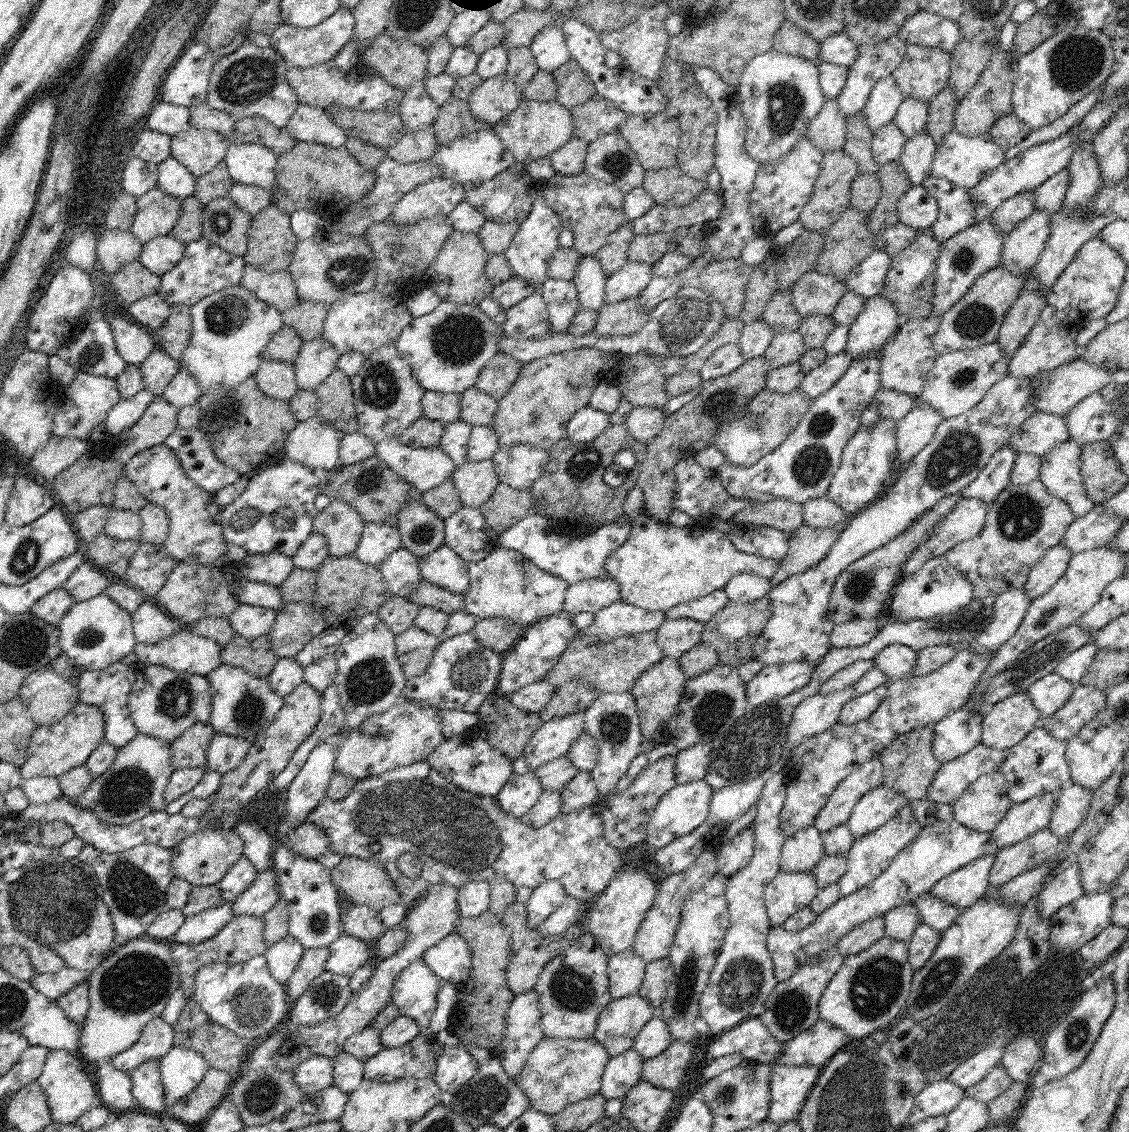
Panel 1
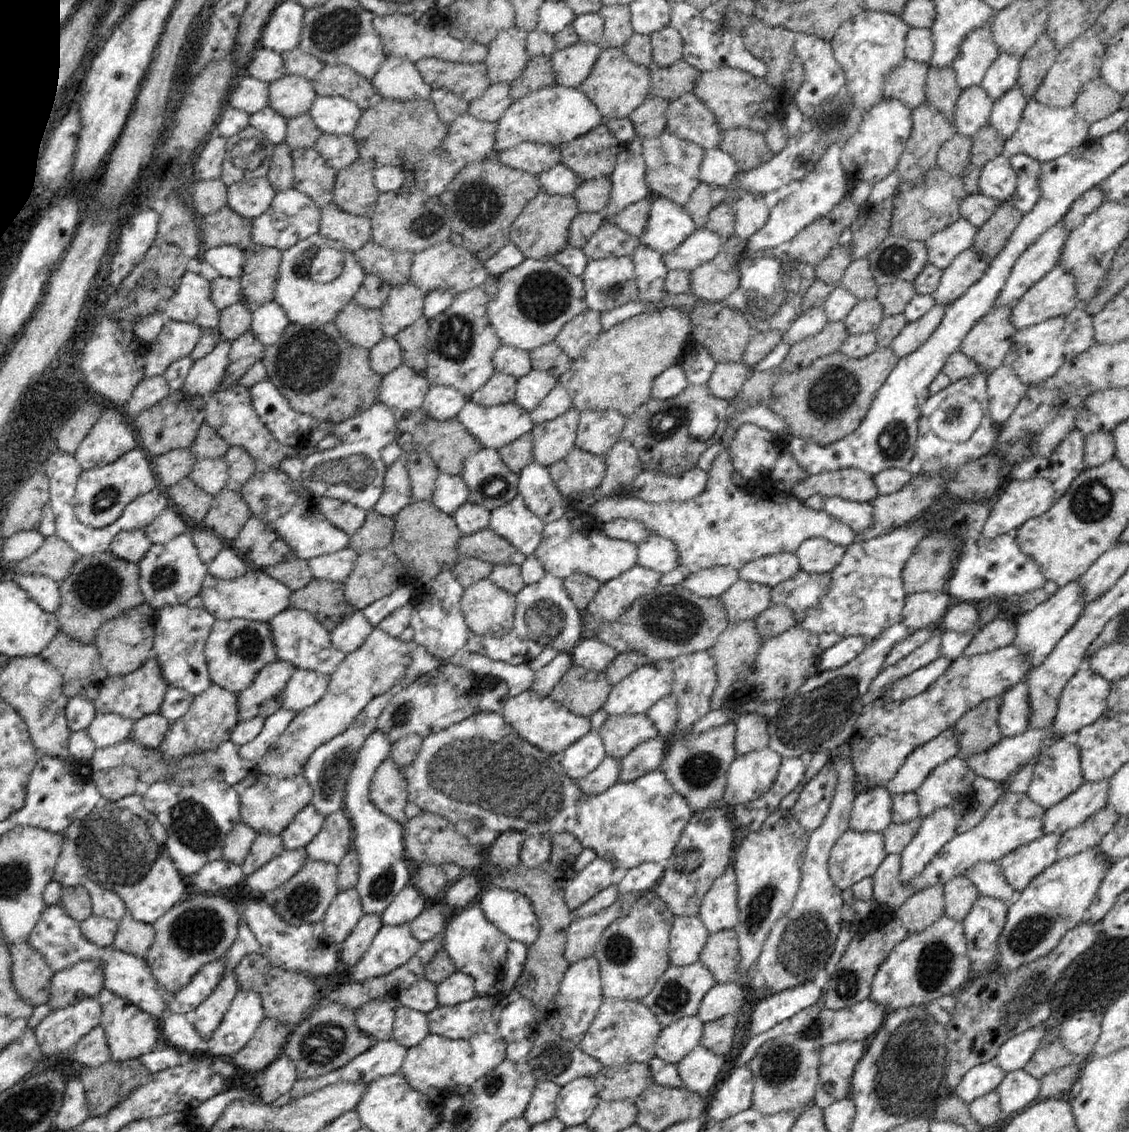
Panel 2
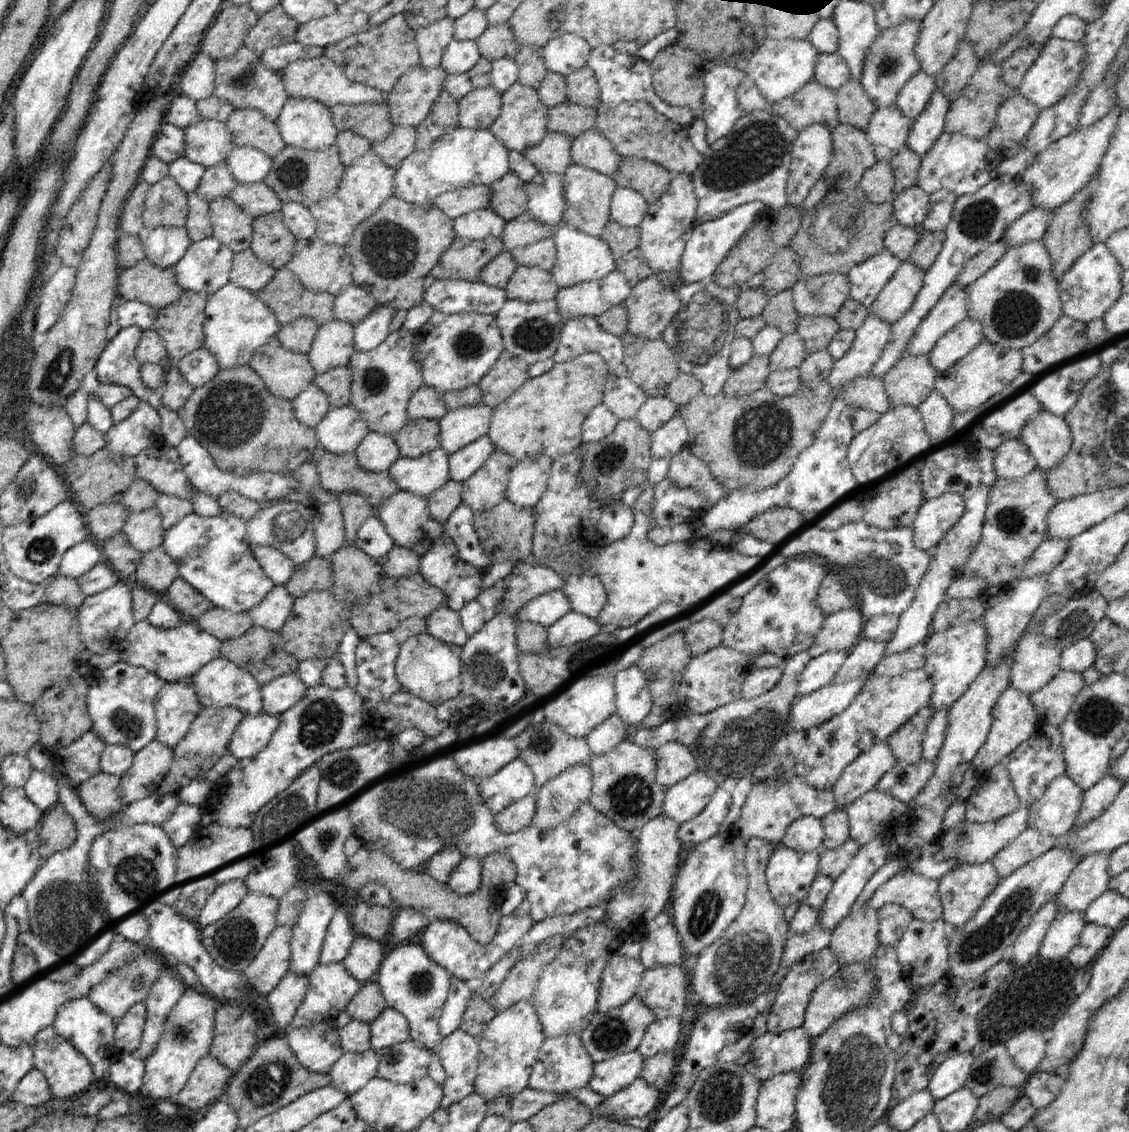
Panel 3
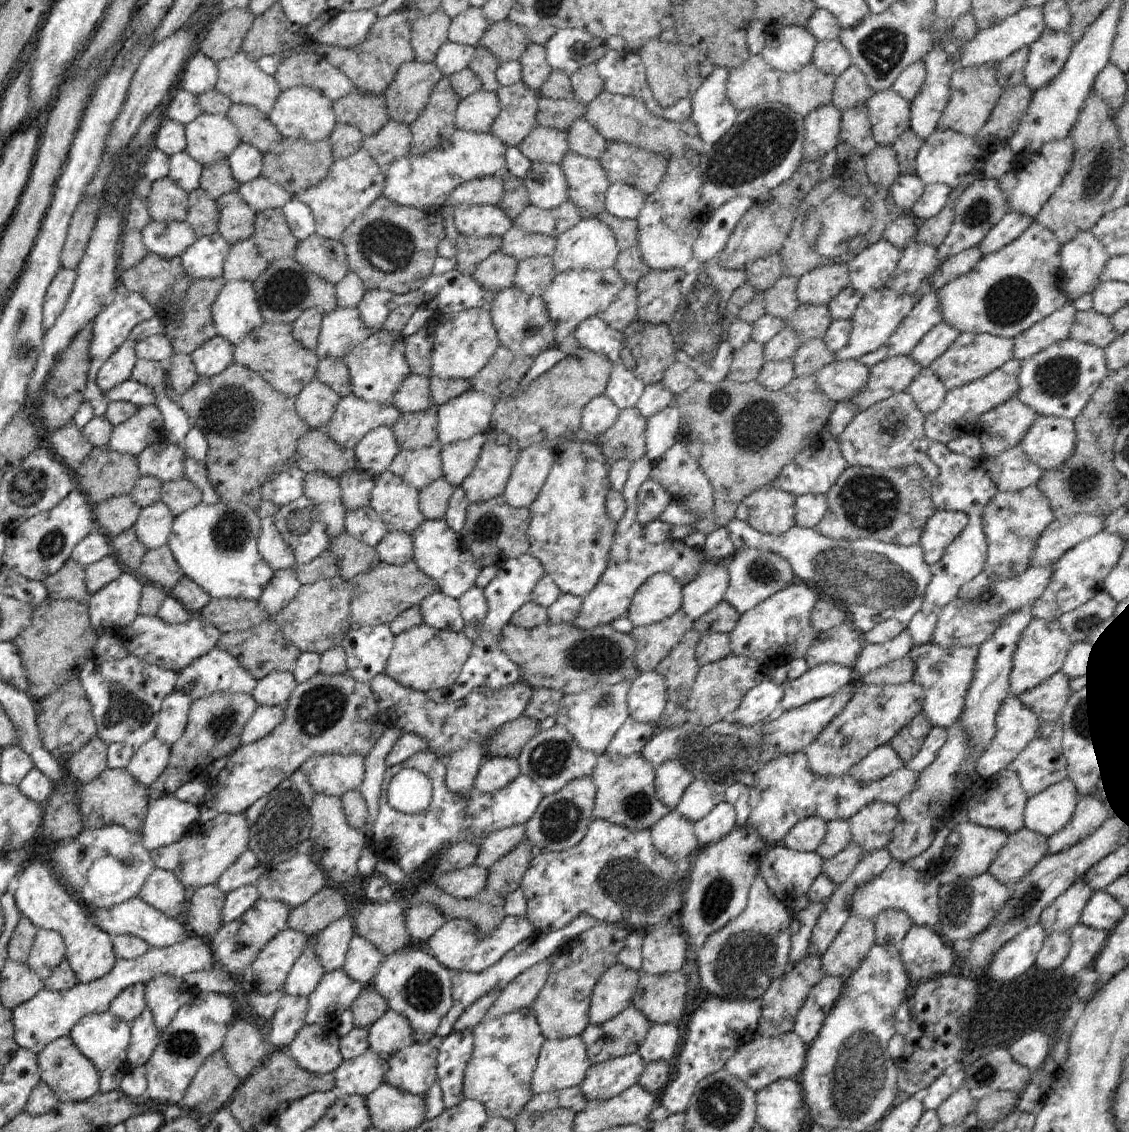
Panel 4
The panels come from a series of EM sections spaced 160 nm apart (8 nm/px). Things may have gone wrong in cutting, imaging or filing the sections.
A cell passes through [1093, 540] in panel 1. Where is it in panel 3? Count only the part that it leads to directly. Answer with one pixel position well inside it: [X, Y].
[1049, 554]

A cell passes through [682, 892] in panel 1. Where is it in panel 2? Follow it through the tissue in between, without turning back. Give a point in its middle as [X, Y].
[719, 912]

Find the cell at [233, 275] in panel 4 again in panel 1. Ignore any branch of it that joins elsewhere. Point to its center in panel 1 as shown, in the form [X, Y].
[277, 289]

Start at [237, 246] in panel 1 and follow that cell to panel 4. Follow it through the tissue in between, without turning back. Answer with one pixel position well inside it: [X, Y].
[236, 223]

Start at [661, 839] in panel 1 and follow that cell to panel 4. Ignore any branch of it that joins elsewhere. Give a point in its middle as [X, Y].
[700, 799]

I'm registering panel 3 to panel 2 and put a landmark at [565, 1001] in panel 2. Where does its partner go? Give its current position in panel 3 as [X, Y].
[505, 1037]

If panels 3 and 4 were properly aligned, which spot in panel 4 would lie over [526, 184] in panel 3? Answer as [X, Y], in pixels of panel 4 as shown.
[524, 181]

